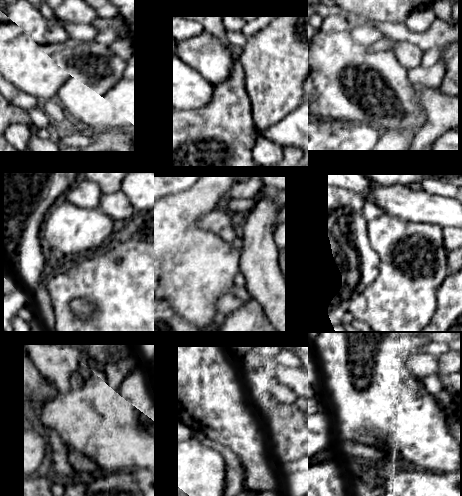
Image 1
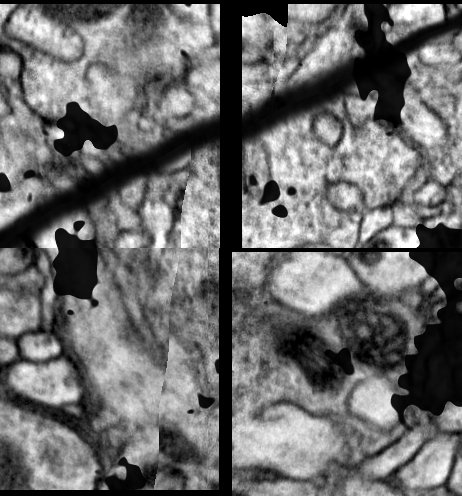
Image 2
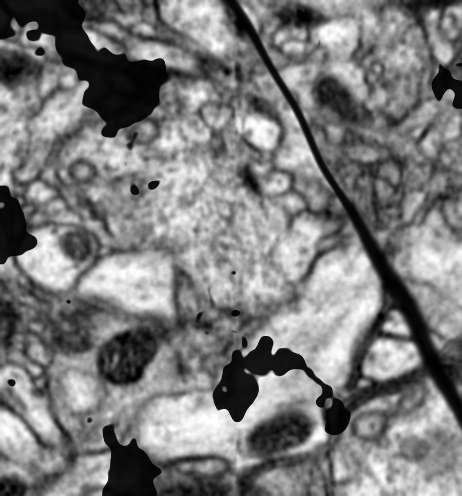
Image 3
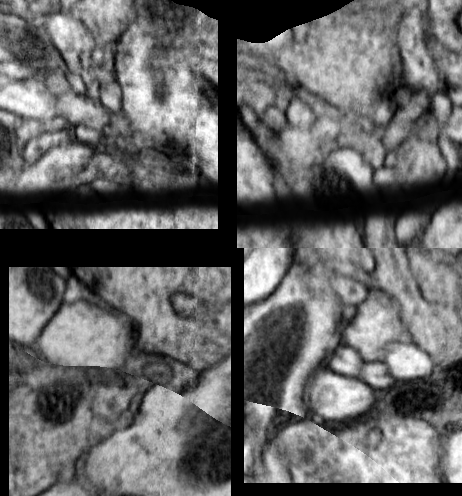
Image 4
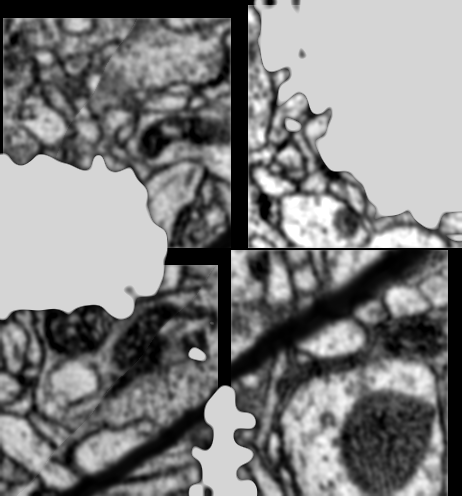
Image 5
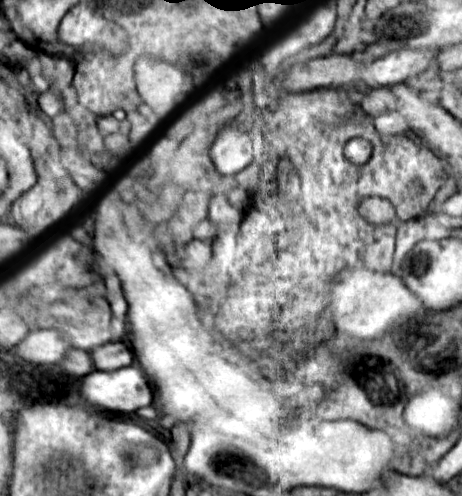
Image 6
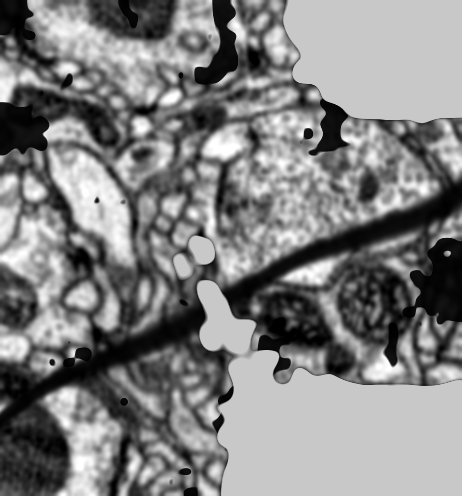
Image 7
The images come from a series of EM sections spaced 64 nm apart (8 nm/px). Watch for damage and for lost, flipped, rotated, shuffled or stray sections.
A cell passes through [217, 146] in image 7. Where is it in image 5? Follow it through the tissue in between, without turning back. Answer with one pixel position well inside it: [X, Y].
[46, 124]

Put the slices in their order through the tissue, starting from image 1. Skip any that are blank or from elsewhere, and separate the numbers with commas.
1, 4, 3, 6, 2, 5, 7

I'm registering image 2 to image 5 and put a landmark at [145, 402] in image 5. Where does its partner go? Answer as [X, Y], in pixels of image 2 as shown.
[283, 386]

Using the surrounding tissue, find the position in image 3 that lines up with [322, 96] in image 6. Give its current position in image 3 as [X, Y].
[174, 79]

